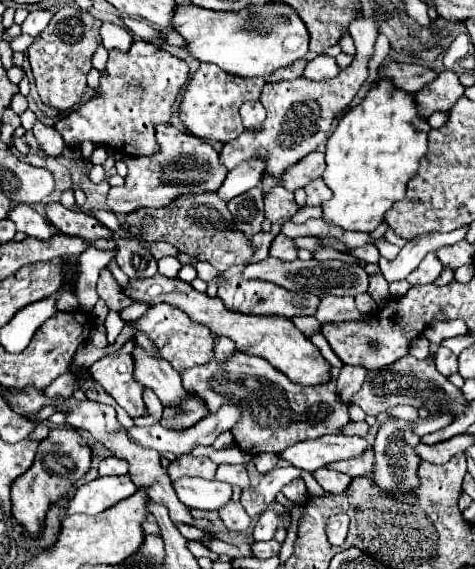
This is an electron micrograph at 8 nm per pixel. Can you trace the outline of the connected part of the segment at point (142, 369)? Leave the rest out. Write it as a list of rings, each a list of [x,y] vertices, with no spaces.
[[[137,342],[131,356],[135,362],[135,380],[151,388],[159,396],[163,406],[177,406],[187,398],[187,392],[181,386],[181,376],[175,374],[173,366],[167,360],[149,354]]]

